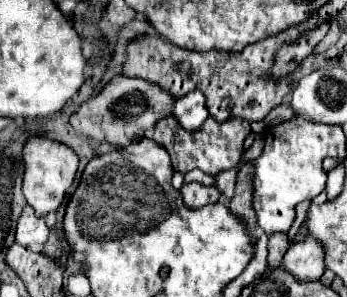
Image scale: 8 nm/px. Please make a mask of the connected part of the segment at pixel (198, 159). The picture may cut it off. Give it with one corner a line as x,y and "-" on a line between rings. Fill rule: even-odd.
172,115
160,119
154,127
154,135
152,141
156,141
158,145
162,145
172,159
172,167
178,173
188,173
192,169
200,169
212,177
216,177
220,171
232,169
236,167
236,163
242,157
242,149
244,149
244,139
250,135
250,123
244,119
236,119
230,117
226,121
216,121
214,117
210,117
202,129
198,133
188,133
184,129
180,129
180,125
176,125
176,119

